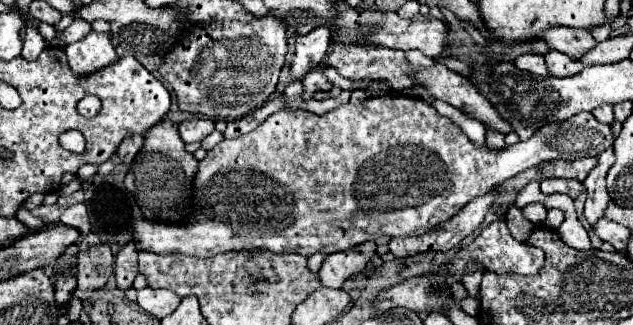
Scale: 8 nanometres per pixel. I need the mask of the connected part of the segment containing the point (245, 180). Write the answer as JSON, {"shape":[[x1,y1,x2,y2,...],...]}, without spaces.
{"shape":[[395,91,379,95,379,97,369,97,359,105,341,105,325,115,315,115,309,111,279,111,269,115,255,131,245,133,235,139,223,139,217,143,211,151,207,151,205,159,199,161,199,173,195,175,195,189,193,189,193,221,189,225,163,225,163,223,151,223,141,219,139,225,135,225,135,245,139,245,139,251,153,251,153,253,185,253,185,255,195,255,195,257,213,257,219,253,227,251,241,251,241,249,257,249,257,251,271,251,271,253,299,253,299,255,313,255,317,251,321,253,335,253,335,251,347,251,349,247,361,245,365,241,373,241,375,237,389,235,389,237,411,237,411,235,423,235,437,223,443,223,451,219,467,201,475,199,477,193,487,193,487,189,493,189,501,185,503,181,515,177,517,173,541,165,545,161,555,161,555,159,581,159,581,157,595,157,603,149,611,147,615,141,611,127,599,123,593,113,581,111,565,121,555,121,551,125,543,125,531,139,527,141,517,141,515,145,507,145,503,149,491,149,487,145,477,147,467,135,447,117,439,115,429,103,399,95]]}

